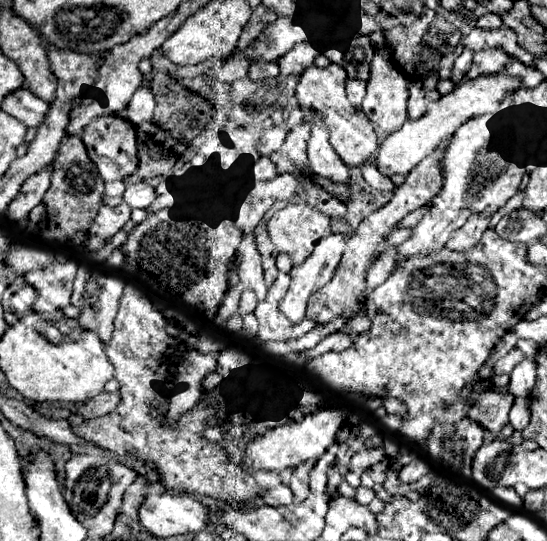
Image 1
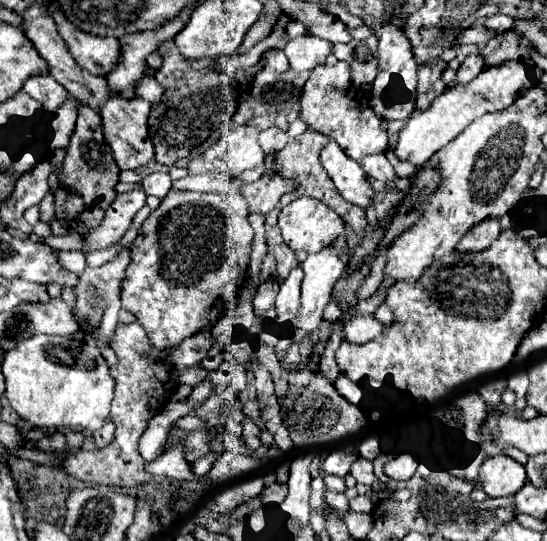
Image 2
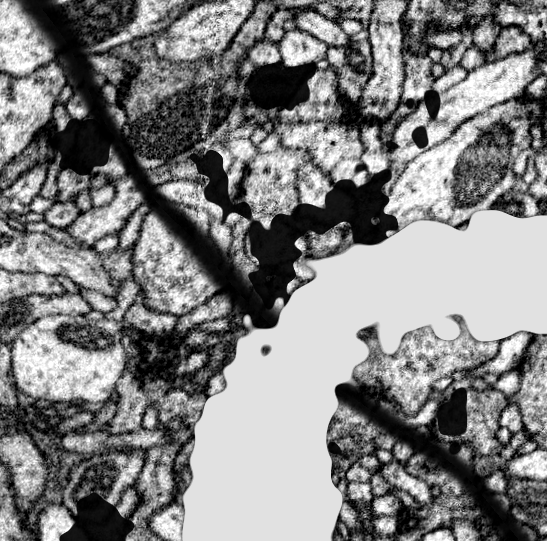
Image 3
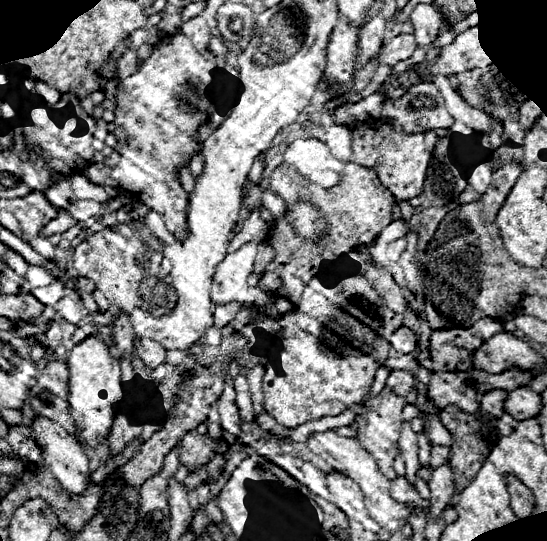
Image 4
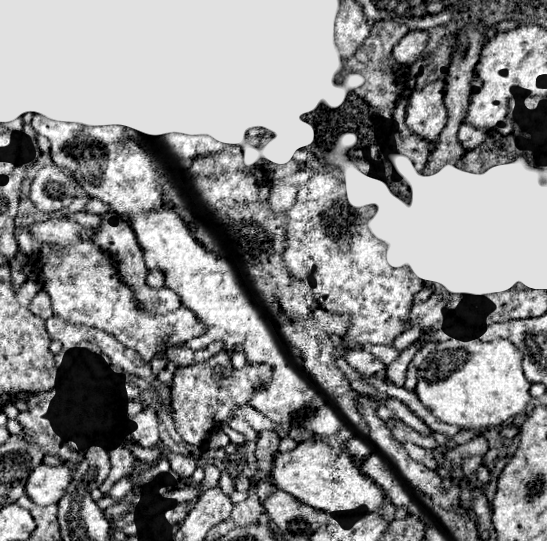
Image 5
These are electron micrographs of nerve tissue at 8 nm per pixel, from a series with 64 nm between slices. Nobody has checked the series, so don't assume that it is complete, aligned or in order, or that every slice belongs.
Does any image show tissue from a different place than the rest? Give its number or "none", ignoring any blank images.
none

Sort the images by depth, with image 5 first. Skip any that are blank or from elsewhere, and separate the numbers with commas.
5, 4, 3, 2, 1

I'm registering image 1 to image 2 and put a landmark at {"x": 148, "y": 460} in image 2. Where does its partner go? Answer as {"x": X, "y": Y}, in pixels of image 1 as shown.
{"x": 149, "y": 422}

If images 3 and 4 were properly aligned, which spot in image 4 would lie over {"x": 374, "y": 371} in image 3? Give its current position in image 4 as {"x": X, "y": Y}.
{"x": 149, "y": 192}

